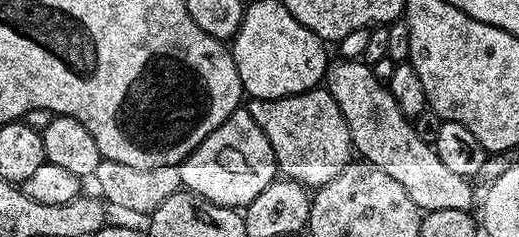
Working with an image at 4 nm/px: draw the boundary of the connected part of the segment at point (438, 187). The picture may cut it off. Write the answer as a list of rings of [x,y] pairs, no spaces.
[[[339,58],[336,61],[328,67],[325,87],[349,126],[352,149],[368,164],[377,166],[377,170],[385,170],[424,213],[470,209],[475,200],[472,181],[461,174],[453,174],[453,170],[448,170],[441,158],[437,158],[434,147],[417,138],[414,123],[401,114],[401,106],[397,106],[386,83],[375,77],[371,65],[362,59]]]

